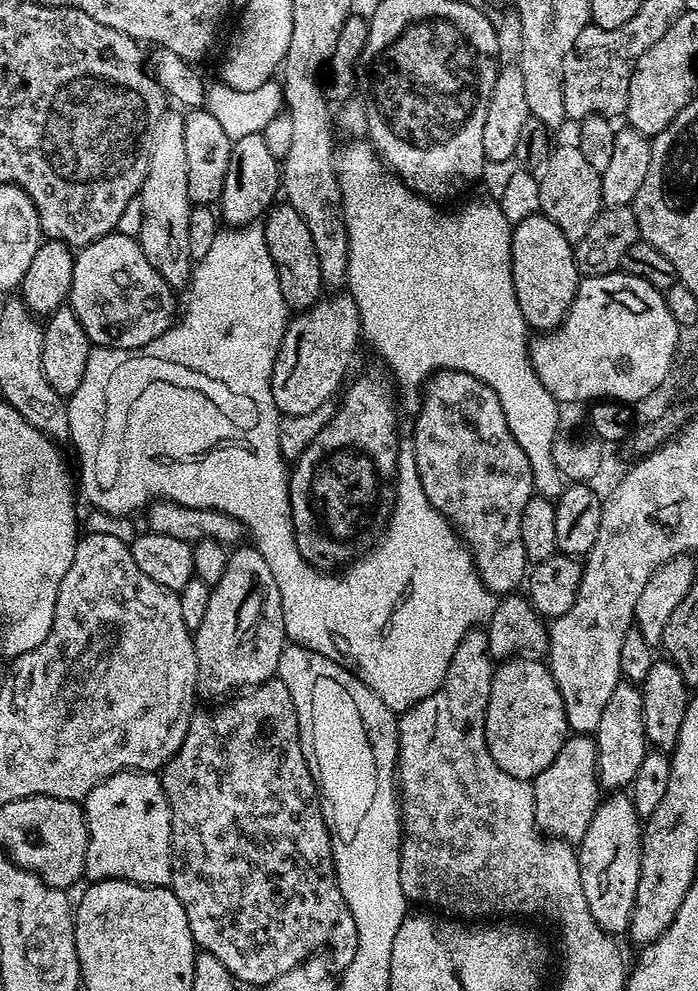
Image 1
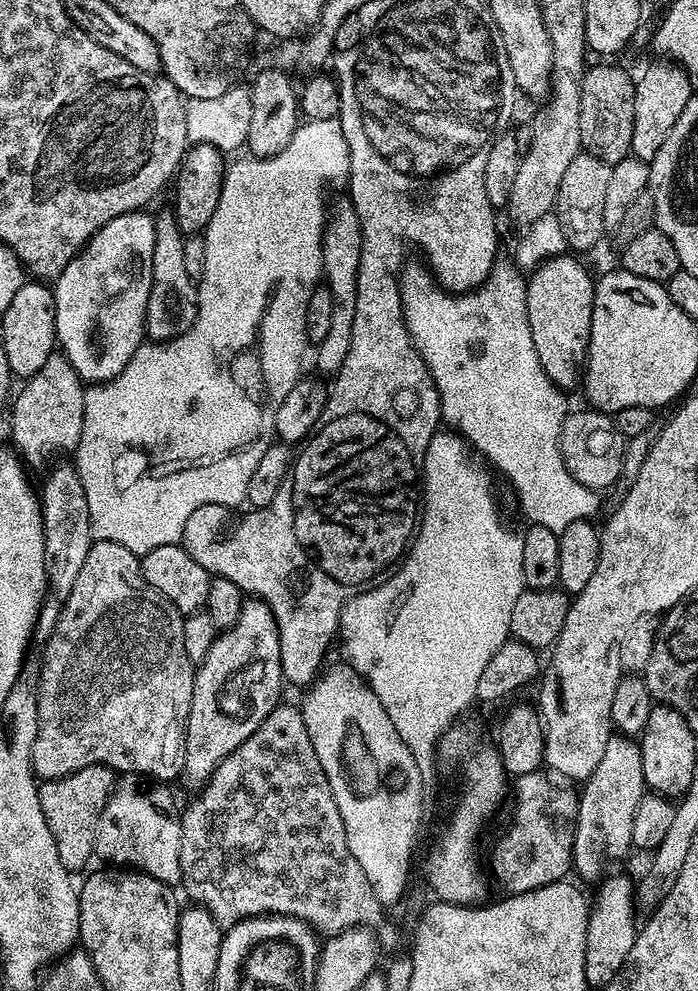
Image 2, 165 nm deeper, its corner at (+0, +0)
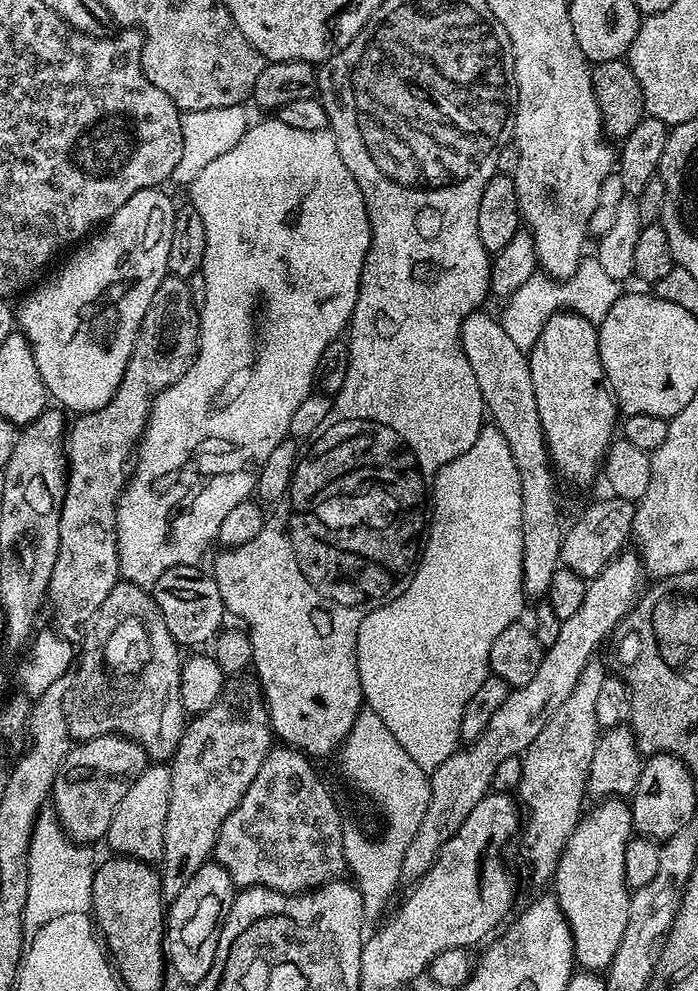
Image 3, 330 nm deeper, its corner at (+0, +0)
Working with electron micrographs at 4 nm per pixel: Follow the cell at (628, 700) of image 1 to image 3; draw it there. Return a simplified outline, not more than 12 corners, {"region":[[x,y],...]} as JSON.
{"region":[[604,798],[560,856],[576,964],[608,969],[630,914],[632,810]]}

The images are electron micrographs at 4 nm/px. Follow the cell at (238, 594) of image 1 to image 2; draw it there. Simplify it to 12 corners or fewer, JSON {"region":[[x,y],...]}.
{"region":[[245,599],[195,673],[182,781],[200,790],[281,703],[270,606]]}

